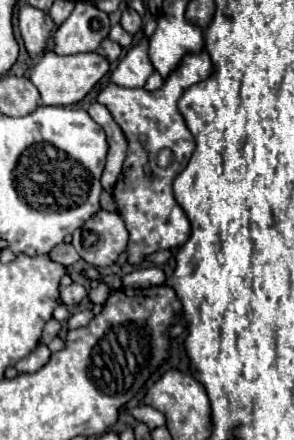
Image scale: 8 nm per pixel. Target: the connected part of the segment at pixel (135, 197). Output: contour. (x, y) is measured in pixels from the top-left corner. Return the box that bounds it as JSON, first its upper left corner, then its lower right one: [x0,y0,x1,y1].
[98,50,212,266]

